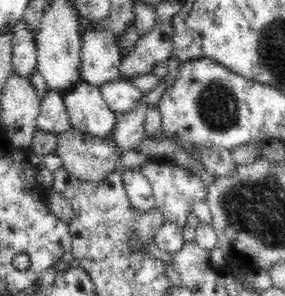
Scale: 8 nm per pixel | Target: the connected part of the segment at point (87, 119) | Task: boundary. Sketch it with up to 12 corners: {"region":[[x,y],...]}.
{"region":[[78,81],[63,102],[74,128],[98,138],[117,114],[99,88]]}

